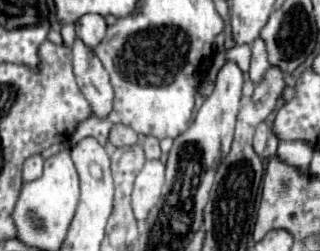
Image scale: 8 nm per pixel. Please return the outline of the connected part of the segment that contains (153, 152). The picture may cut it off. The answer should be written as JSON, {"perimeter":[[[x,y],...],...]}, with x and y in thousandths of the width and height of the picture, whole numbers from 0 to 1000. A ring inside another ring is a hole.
{"perimeter":[[[456,550],[444,566],[444,590],[450,590],[450,614],[463,637],[481,637],[481,629],[500,629],[500,582],[494,582],[494,558],[488,550]]]}

